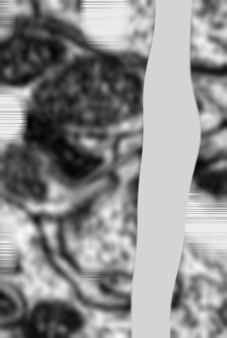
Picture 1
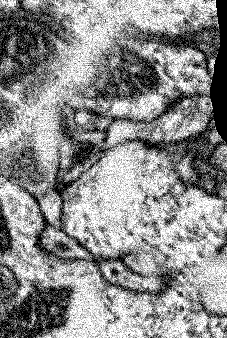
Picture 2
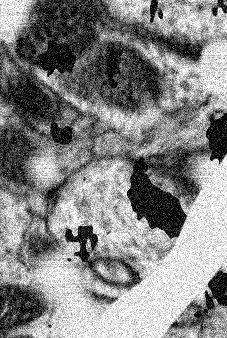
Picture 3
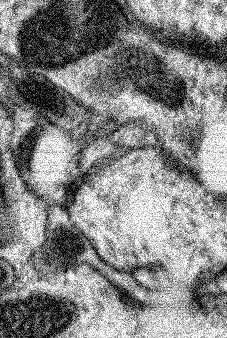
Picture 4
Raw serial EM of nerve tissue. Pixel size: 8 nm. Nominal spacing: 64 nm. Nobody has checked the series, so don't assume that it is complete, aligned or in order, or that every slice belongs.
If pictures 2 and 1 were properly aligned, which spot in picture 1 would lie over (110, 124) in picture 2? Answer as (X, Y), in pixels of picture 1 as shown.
(111, 144)

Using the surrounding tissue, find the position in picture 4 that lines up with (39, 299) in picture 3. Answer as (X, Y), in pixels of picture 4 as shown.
(76, 302)

